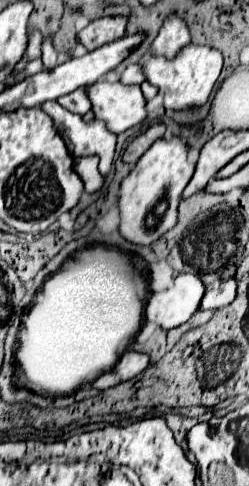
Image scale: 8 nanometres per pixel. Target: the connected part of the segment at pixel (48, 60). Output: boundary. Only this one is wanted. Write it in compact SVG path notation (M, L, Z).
M50 38L42 46L42 64L44 64L44 70L48 70L48 72L56 66L56 50L54 50Z

